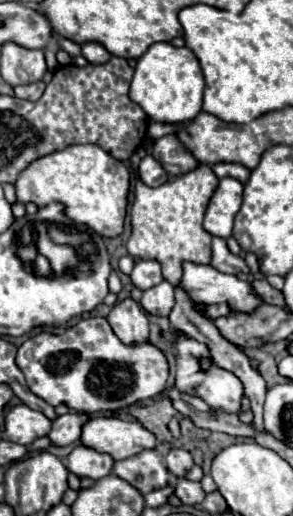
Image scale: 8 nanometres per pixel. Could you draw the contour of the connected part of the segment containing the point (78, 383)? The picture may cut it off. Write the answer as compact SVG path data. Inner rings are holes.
M89 317L65 329L61 335L39 333L27 339L17 353L17 365L33 395L57 407L65 403L71 411L127 409L151 399L165 389L169 375L167 357L151 343L125 347L111 331L107 319Z

